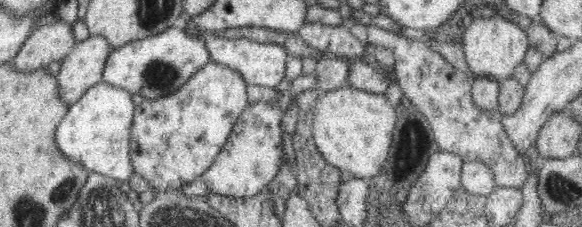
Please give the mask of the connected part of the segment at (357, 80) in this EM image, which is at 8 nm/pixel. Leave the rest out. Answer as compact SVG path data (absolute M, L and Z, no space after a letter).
M359 59L350 64L348 82L350 87L371 94L385 95L389 88L385 73L379 70L372 61L367 60Z

